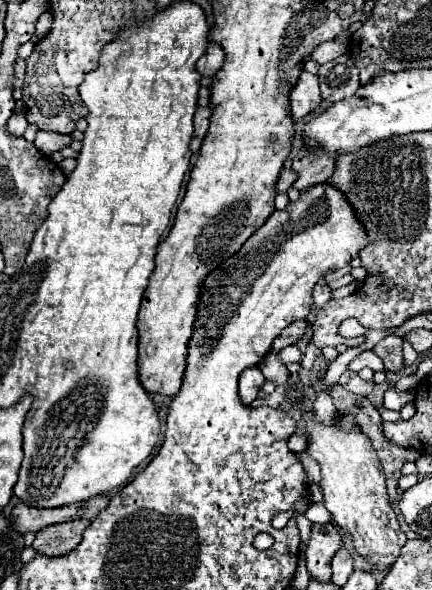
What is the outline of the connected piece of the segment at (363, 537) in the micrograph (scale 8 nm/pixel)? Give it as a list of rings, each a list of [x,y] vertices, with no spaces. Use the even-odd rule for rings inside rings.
[[[314,410],[302,414],[302,428],[308,438],[306,454],[320,464],[322,480],[320,490],[324,494],[324,506],[332,514],[334,522],[342,528],[344,536],[352,538],[354,548],[360,556],[368,556],[374,566],[388,568],[396,560],[400,548],[406,544],[406,534],[388,504],[386,476],[370,438],[362,432],[358,424],[352,428],[342,428],[340,412],[334,412],[330,422],[316,422]]]

